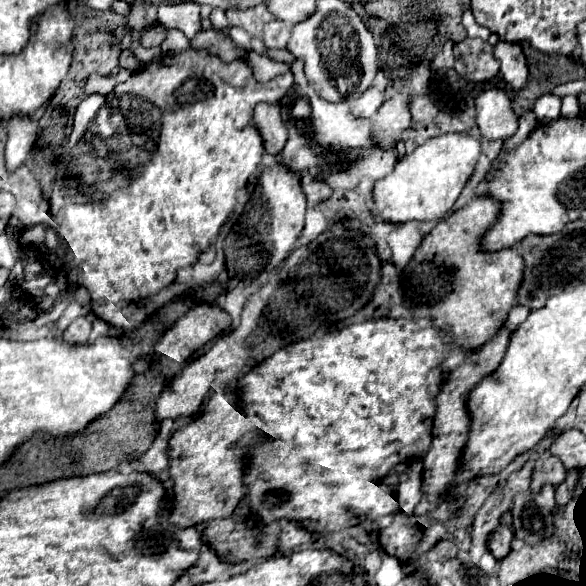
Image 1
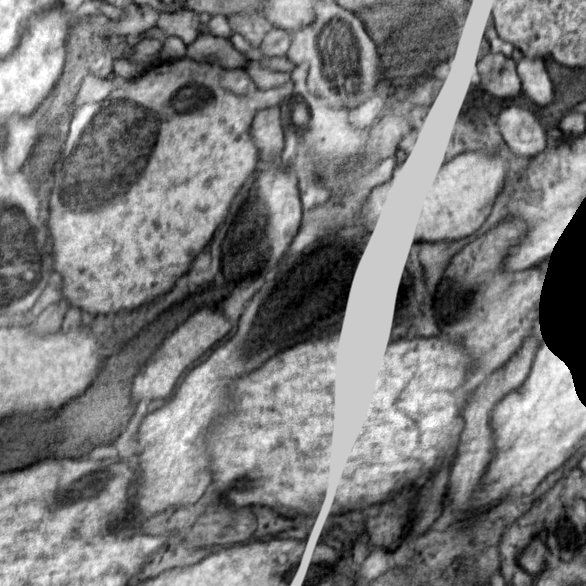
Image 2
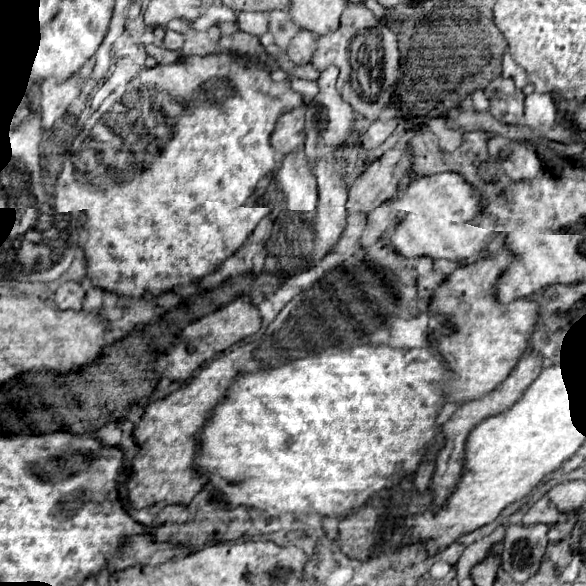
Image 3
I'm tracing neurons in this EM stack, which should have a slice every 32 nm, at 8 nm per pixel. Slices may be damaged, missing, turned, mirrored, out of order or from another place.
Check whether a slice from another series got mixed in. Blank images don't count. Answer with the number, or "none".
none

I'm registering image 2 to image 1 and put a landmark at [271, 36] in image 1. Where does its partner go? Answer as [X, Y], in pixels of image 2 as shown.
[273, 44]

